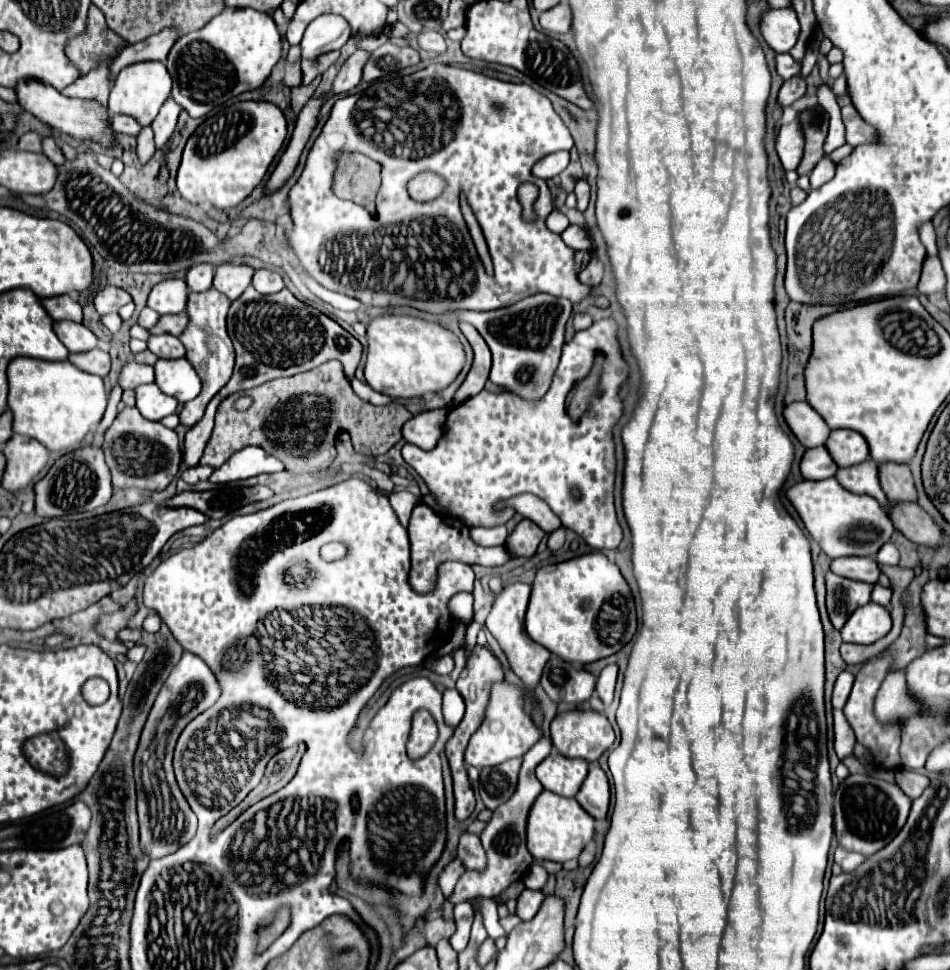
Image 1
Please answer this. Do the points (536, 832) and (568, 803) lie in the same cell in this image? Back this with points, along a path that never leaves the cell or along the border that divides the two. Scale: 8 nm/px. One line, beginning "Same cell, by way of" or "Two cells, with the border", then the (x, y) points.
Same cell, by way of (541, 831), (562, 825)

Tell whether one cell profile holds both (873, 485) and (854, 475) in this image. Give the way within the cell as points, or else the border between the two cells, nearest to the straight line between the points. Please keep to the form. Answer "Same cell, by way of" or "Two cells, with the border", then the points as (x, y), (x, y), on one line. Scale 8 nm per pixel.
Same cell, by way of (857, 473)

